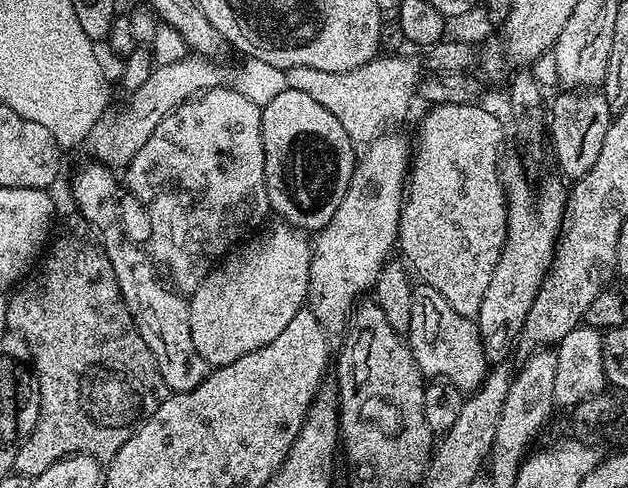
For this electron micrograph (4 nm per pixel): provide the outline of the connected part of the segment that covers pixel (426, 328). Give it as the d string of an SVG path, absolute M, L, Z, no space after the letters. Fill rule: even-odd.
M424 284L413 287L411 328L407 341L422 375L455 384L455 388L463 392L476 390L491 369L476 321L467 316L459 316L459 312L455 312L455 308L451 308L451 304L447 304L447 300L435 292L435 288Z

